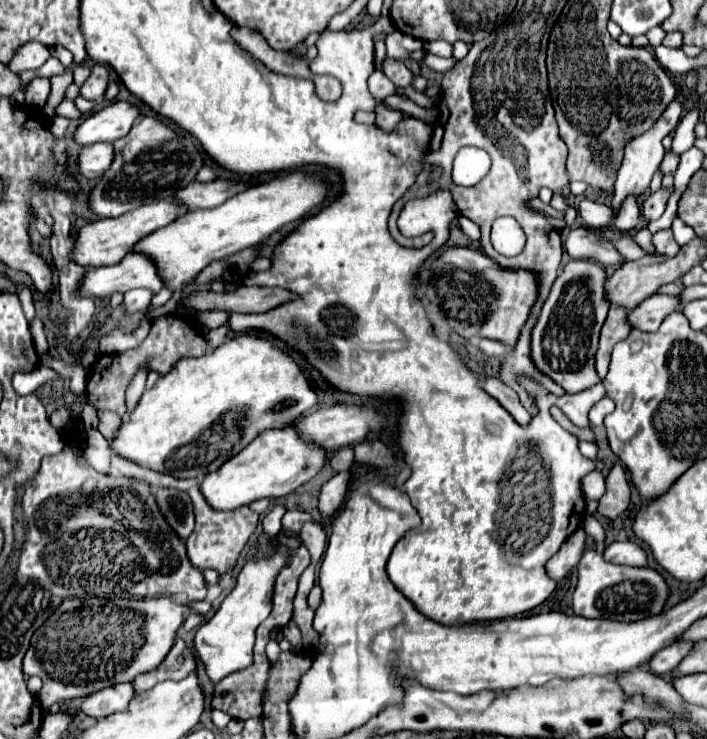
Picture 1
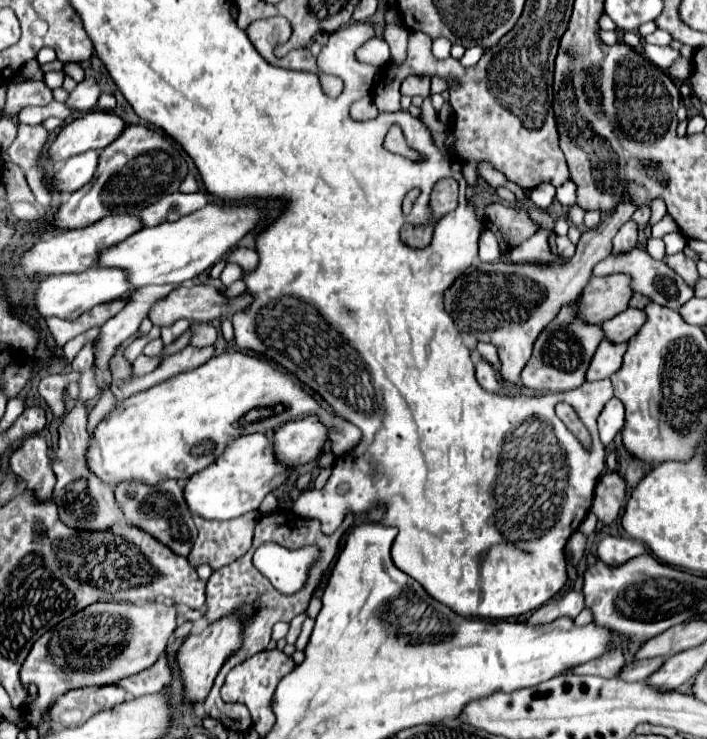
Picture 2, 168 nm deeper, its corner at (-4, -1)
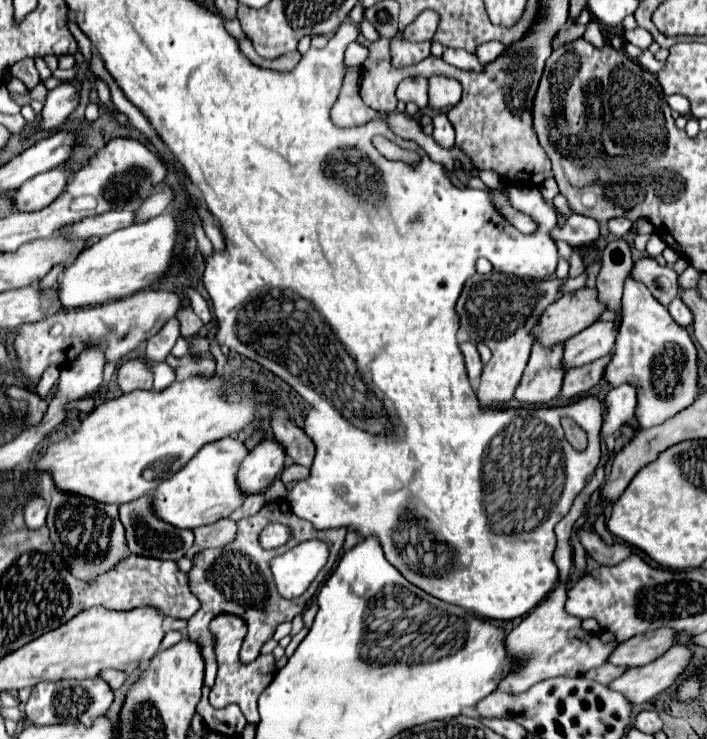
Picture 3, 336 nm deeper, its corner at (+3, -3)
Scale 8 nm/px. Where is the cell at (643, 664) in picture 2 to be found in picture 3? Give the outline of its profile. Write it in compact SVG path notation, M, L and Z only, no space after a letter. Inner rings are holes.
M604 663L604 667L596 667L596 669L588 671L584 677L608 685L612 679L620 677L624 671L626 671L626 667L616 667L616 665L612 665L612 663Z

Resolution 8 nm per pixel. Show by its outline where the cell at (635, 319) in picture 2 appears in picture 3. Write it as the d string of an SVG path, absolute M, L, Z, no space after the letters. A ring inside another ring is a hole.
M594 323L564 343L562 367L574 369L610 353L616 341L614 323Z

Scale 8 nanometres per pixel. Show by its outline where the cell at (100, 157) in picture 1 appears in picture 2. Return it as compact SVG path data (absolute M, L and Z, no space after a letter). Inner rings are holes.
M87 151L67 159L55 173L51 185L61 193L73 193L87 185L99 165L99 151Z

